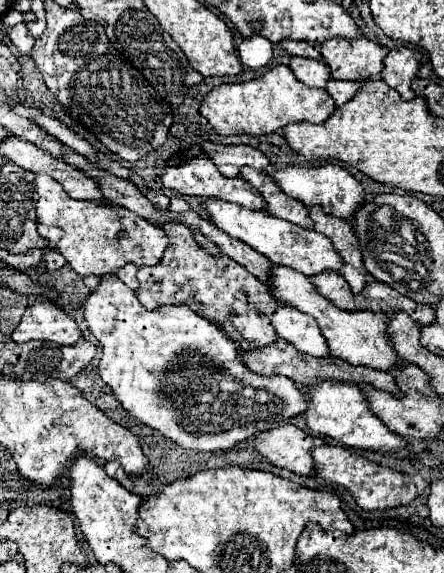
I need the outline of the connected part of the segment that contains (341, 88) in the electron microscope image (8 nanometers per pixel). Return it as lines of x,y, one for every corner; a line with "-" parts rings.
330,79
326,85
326,91
330,93
330,97
336,101
336,105
344,105
364,83
344,83
344,81
336,81

